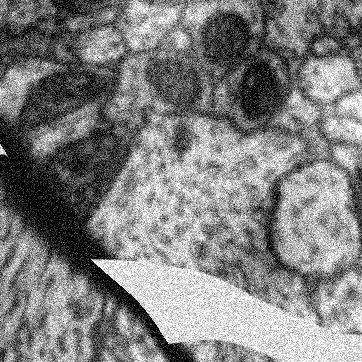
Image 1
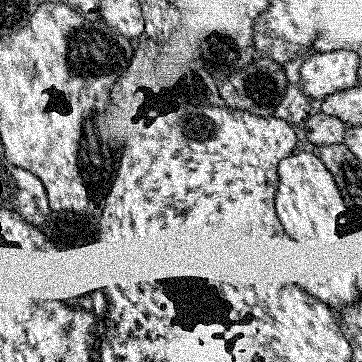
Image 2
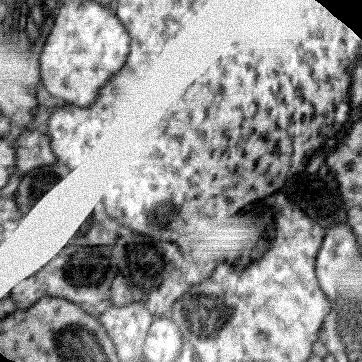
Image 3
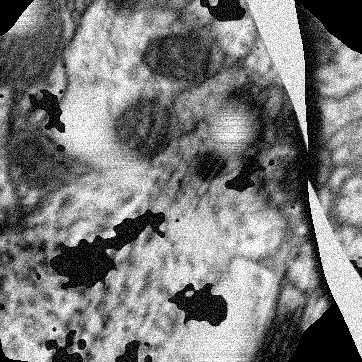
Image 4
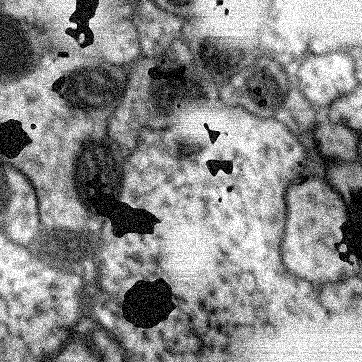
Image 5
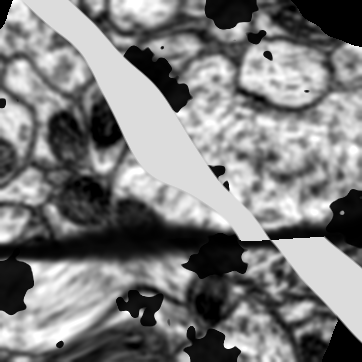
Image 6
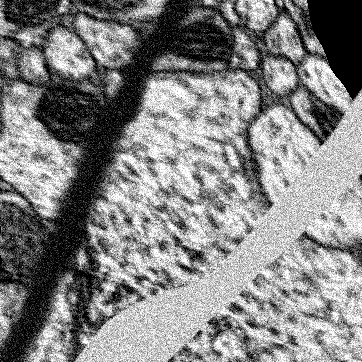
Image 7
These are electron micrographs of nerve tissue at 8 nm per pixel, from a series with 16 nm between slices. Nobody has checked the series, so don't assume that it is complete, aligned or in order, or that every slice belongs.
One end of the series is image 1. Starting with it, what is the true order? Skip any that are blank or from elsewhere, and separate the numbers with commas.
1, 5, 3, 2, 4, 7, 6

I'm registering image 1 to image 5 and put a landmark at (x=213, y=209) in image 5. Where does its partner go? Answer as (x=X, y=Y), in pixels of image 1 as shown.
(x=186, y=207)

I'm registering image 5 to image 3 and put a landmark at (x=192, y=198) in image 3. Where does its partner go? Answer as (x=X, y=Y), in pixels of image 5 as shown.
(x=173, y=175)

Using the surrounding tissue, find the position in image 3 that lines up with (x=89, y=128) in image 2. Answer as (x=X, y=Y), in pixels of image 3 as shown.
(x=242, y=261)

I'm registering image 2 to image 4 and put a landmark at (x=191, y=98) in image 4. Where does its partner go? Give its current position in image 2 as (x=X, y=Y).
(x=126, y=84)

